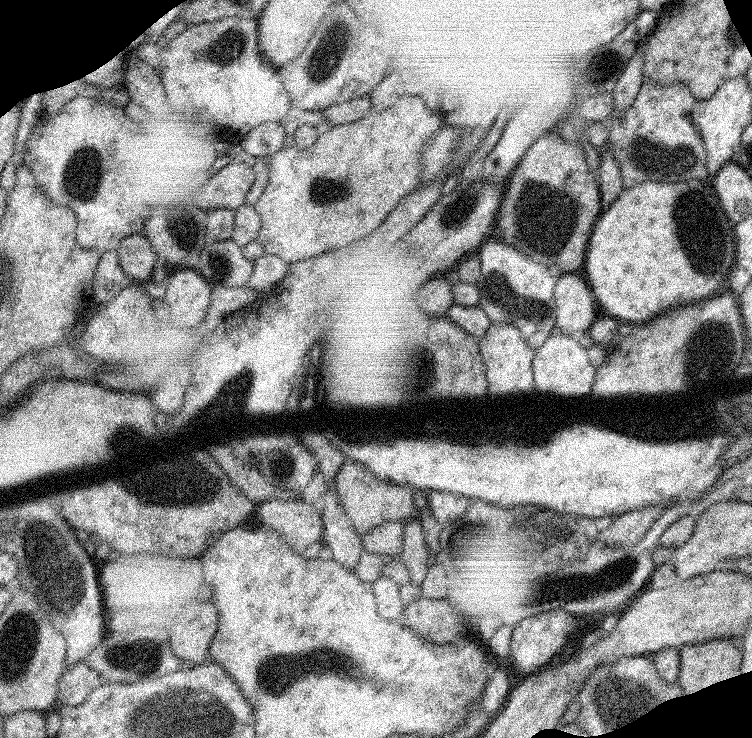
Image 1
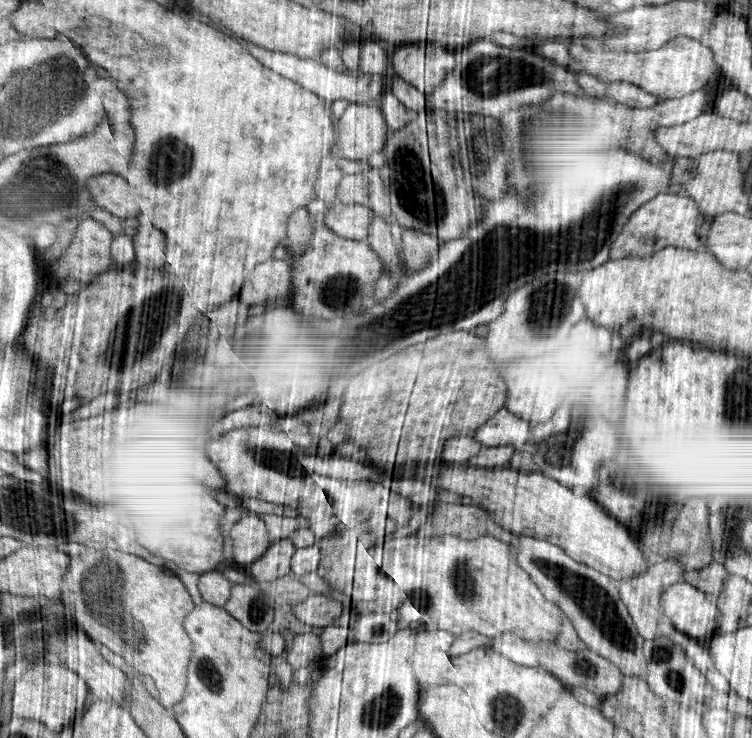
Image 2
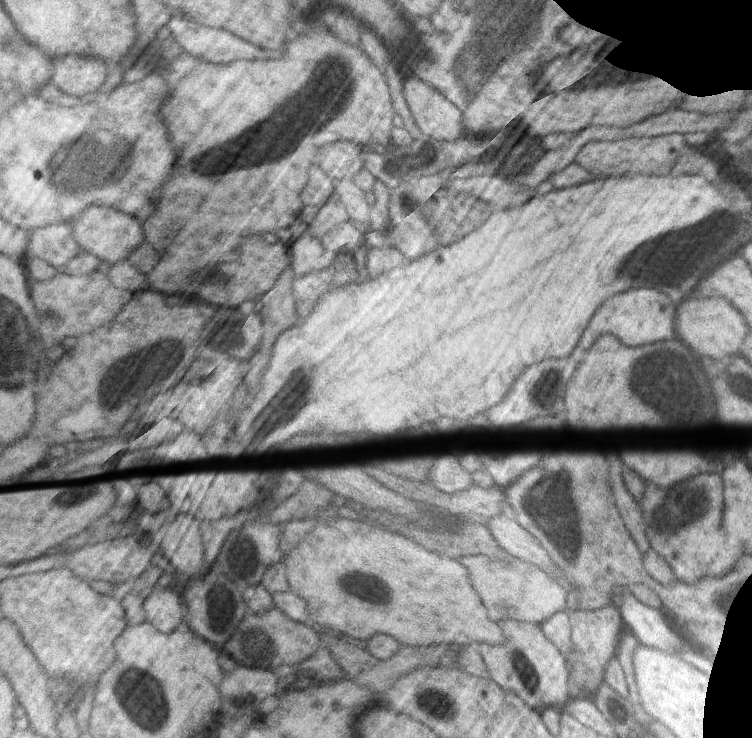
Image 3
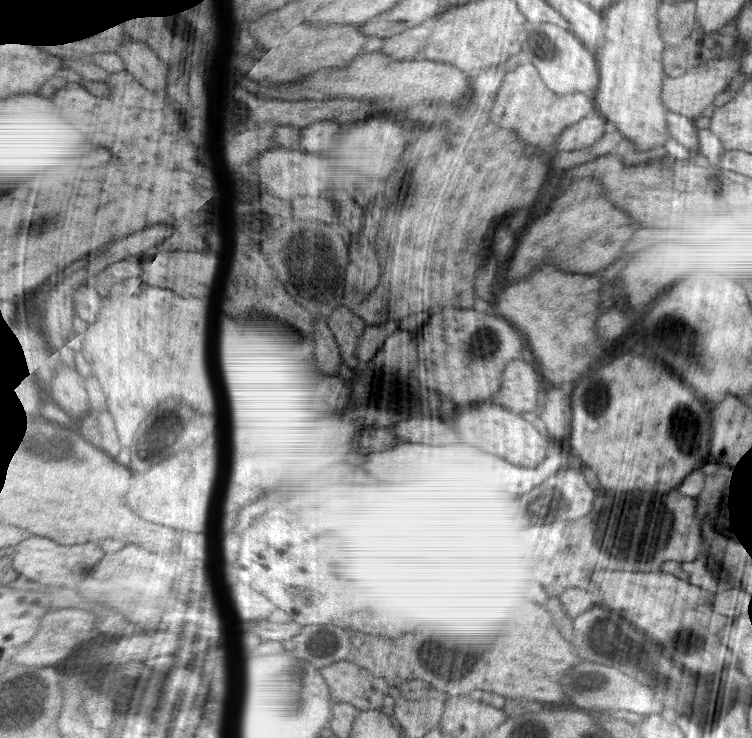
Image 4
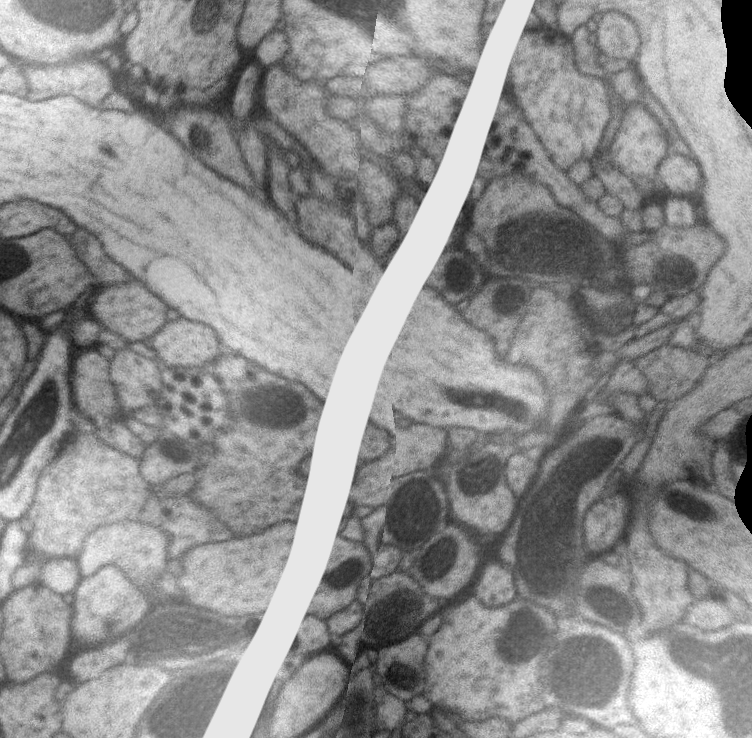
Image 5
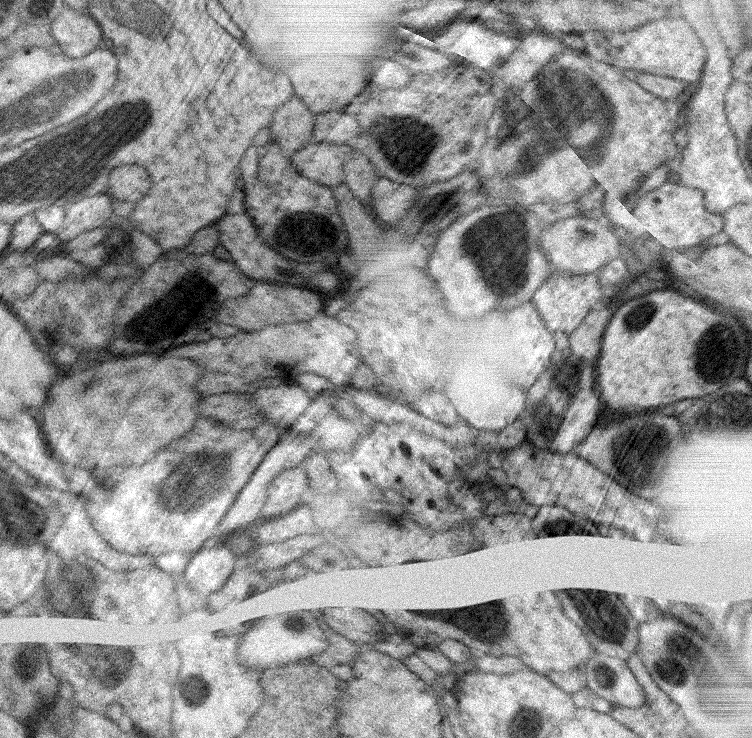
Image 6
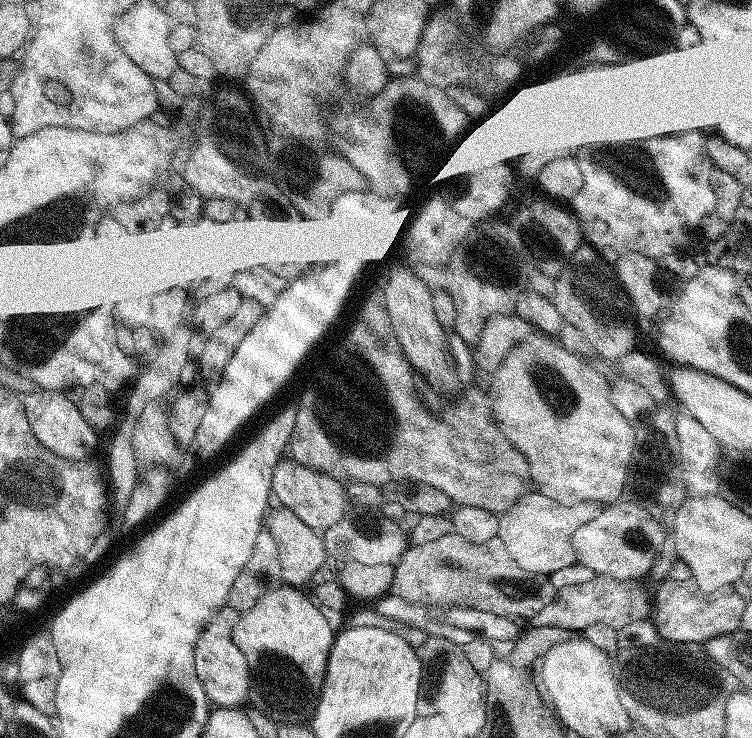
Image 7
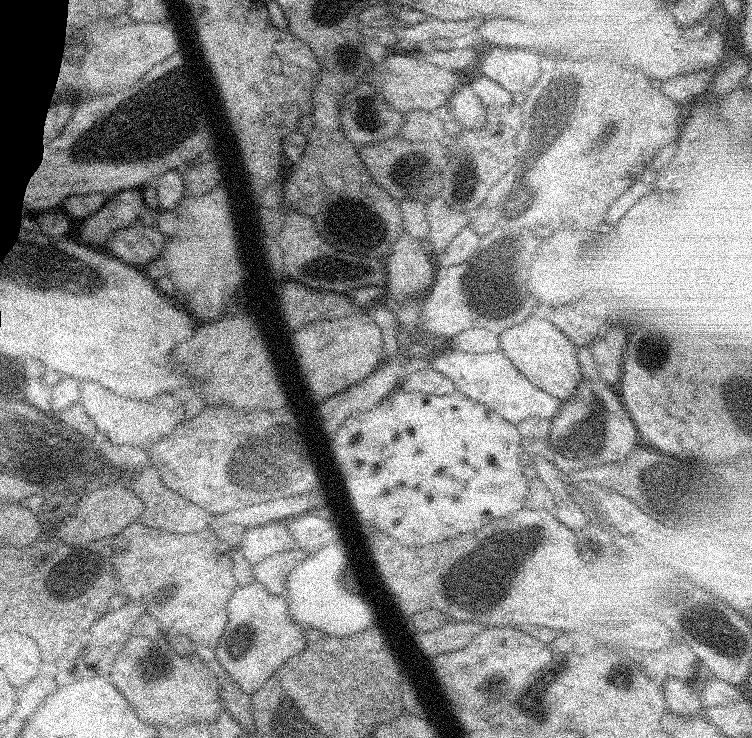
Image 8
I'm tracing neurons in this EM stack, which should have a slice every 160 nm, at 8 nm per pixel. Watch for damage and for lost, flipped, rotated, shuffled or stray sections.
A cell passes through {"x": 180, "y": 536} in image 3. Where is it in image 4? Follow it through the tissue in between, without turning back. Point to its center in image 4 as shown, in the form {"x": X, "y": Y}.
{"x": 247, "y": 604}

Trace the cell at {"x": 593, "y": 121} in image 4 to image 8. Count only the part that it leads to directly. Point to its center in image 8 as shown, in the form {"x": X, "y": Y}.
{"x": 681, "y": 89}

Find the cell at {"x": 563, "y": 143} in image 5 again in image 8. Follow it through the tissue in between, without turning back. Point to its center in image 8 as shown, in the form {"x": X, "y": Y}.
{"x": 115, "y": 58}

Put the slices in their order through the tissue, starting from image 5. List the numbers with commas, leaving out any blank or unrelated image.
5, 7, 3, 1, 2, 6, 8, 4

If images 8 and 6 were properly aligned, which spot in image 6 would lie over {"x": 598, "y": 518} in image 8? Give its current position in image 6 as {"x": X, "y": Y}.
{"x": 574, "y": 508}

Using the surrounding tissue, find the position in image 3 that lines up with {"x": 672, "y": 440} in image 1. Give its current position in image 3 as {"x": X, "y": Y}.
{"x": 605, "y": 258}

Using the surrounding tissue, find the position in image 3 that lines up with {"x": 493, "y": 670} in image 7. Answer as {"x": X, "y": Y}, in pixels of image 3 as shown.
{"x": 662, "y": 578}

